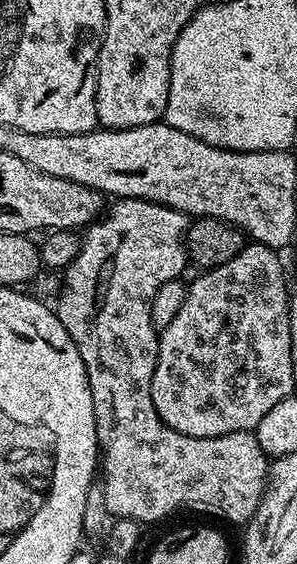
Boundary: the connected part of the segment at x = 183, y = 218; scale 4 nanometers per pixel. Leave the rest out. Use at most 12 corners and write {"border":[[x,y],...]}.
{"border":[[117,198],[55,309],[87,368],[111,511],[248,523],[256,433],[155,412],[151,304],[187,267],[181,210]]}

